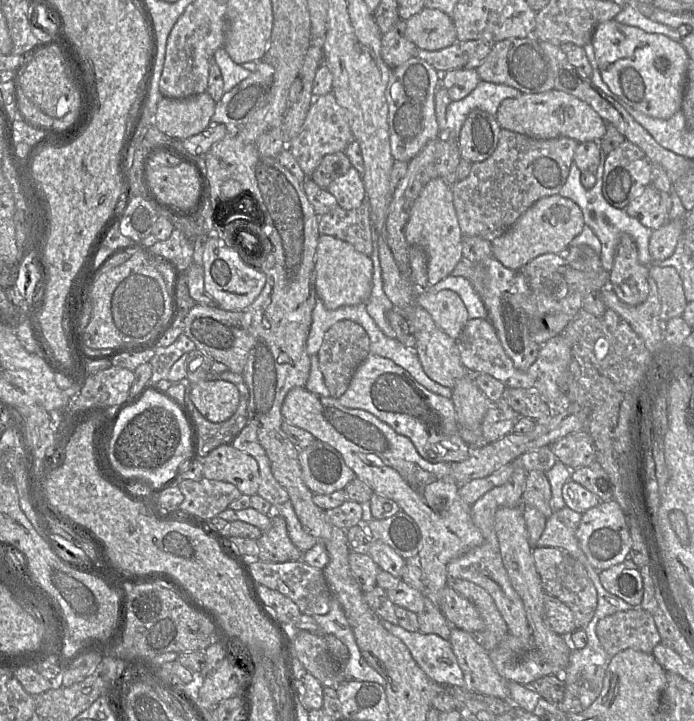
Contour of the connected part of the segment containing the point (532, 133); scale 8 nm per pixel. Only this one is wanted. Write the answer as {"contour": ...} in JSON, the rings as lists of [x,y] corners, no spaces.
{"contour":[[[554,89],[507,98],[499,105],[495,118],[501,129],[540,140],[565,137],[578,143],[598,142],[605,135],[607,127],[607,123],[587,103]]]}

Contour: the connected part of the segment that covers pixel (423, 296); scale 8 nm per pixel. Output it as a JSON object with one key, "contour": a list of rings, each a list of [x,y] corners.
{"contour":[[[415,287],[414,301],[424,308],[437,326],[454,340],[469,320],[465,304],[453,290],[444,289],[431,293],[427,288]]]}

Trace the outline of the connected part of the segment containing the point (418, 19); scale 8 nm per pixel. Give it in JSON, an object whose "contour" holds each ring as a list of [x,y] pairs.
{"contour":[[[427,7],[406,20],[405,36],[418,49],[427,51],[441,50],[458,41],[452,18]]]}

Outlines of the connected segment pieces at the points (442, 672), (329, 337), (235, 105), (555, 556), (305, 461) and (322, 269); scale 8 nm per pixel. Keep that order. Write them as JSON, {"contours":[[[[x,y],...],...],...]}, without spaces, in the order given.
{"contours":[[[[380,619],[383,627],[408,648],[423,672],[440,685],[465,687],[464,674],[449,640],[436,634],[409,632],[398,624]]],[[[341,320],[326,331],[317,358],[332,398],[339,399],[346,392],[356,370],[370,353],[369,336],[360,324],[352,320]]],[[[259,62],[255,72],[223,94],[216,103],[211,123],[224,124],[230,131],[238,130],[266,103],[274,72],[272,65]]],[[[555,547],[532,548],[535,569],[545,593],[565,603],[573,612],[577,628],[584,629],[592,620],[597,608],[597,590],[583,564],[564,549]]],[[[317,439],[300,450],[299,461],[304,482],[314,494],[343,490],[356,478],[338,451]]],[[[320,234],[315,255],[315,287],[317,296],[328,310],[366,304],[371,294],[372,275],[373,263],[369,256],[341,239]]]]}

